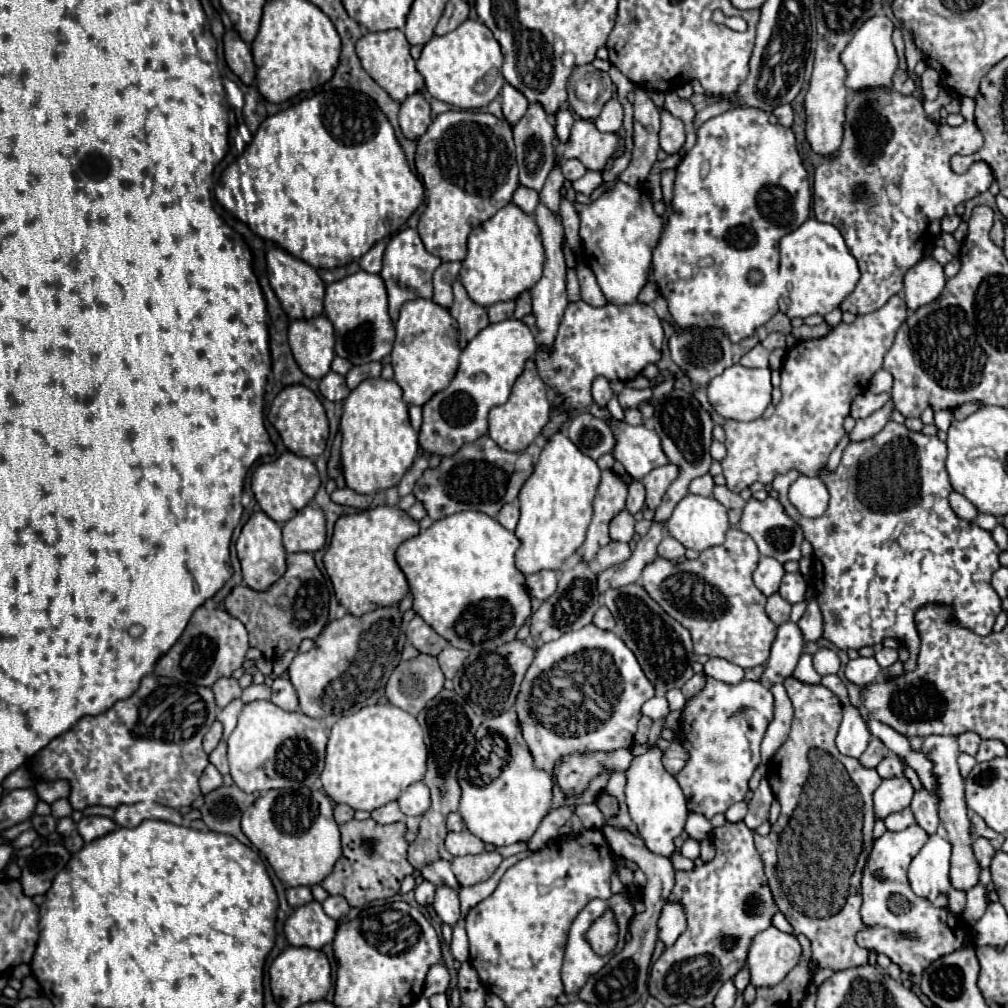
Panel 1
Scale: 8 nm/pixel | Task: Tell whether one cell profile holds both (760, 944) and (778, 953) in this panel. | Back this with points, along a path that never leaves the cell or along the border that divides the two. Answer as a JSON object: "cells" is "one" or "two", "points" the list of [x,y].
{"cells":"one","points":[[782,946]]}

